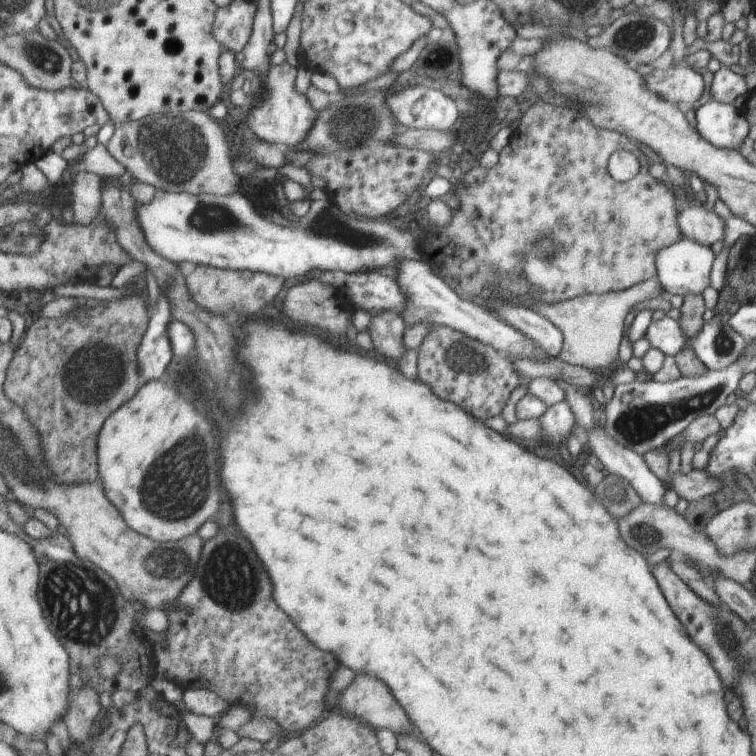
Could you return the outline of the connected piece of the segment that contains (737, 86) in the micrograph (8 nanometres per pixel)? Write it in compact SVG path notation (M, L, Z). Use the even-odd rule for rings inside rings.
M720 65L719 70L712 74L711 84L709 84L708 96L717 100L732 104L733 100L741 94L747 94L744 77L731 72L728 66Z

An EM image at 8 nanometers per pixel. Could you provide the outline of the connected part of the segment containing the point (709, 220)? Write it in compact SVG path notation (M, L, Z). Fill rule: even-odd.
M697 202L681 210L677 228L681 231L682 239L693 240L703 246L723 240L723 222L715 212Z

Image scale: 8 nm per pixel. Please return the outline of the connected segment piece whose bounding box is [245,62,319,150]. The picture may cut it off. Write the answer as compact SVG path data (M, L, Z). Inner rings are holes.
M285 62L280 65L272 65L267 74L267 82L265 82L265 94L261 96L261 102L255 108L246 112L245 120L251 132L261 140L277 145L285 144L291 150L308 137L319 118L319 111L309 104L307 96L295 90L297 72L299 72L297 67Z

